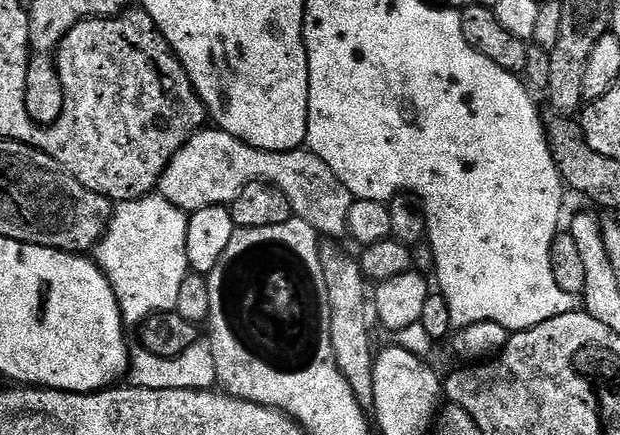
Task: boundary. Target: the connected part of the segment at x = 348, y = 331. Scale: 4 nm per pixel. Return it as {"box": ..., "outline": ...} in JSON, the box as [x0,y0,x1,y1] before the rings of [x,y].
{"box":[320,240,374,408],"outline":[[[324,240],[320,244],[322,276],[326,276],[328,293],[326,313],[330,328],[330,344],[334,348],[334,360],[342,376],[349,382],[360,405],[368,408],[374,400],[374,376],[372,375],[374,349],[372,350],[372,326],[368,323],[370,286],[359,261],[353,255],[351,258],[340,245],[341,243],[336,240]]]}

